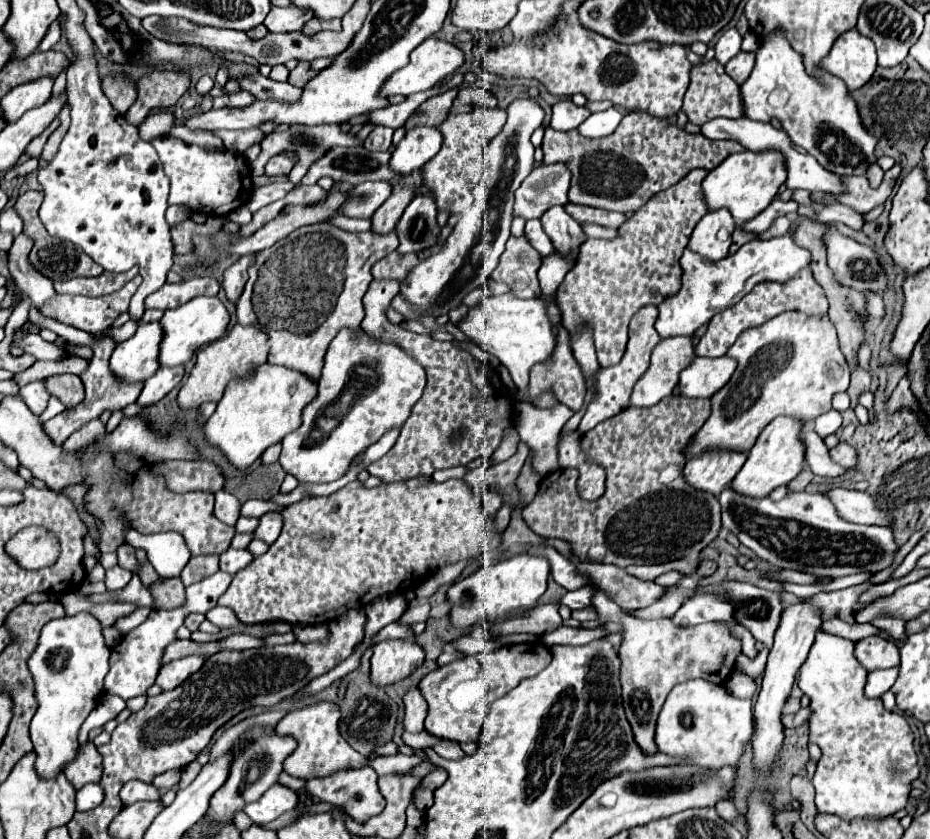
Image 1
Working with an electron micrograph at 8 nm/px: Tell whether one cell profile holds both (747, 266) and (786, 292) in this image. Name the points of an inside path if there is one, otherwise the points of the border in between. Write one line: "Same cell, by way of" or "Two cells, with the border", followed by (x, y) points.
Two cells, with the border (743, 297), (750, 294), (750, 291), (753, 291), (754, 287), (758, 286), (758, 283), (787, 283), (803, 270)

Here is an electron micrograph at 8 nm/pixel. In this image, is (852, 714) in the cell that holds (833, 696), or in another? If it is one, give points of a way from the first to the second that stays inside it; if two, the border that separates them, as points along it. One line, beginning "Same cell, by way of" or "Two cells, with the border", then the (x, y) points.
Same cell, by way of (847, 700)

